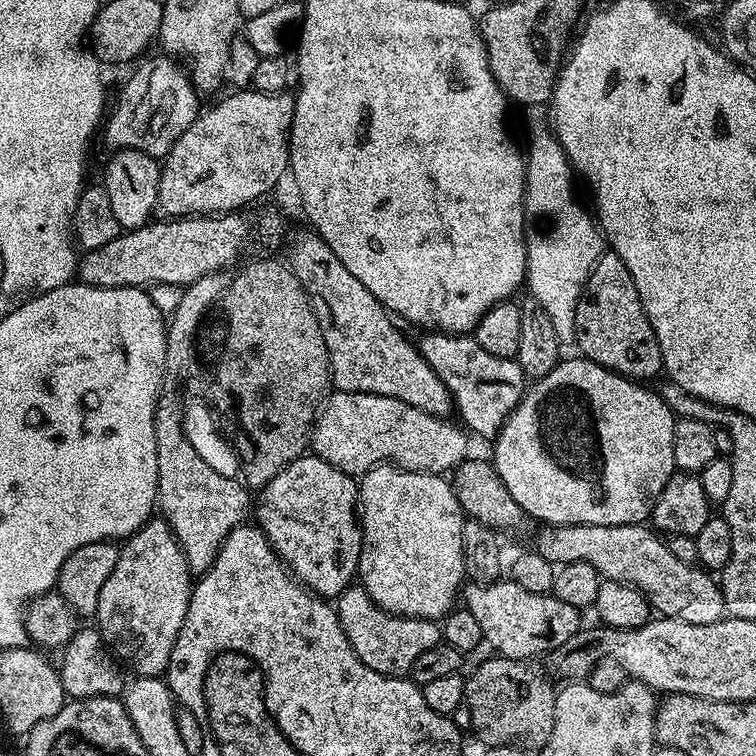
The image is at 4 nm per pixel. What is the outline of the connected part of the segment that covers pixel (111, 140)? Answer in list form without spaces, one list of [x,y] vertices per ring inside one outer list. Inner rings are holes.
[[[172,58],[163,59],[154,61],[152,65],[141,63],[141,68],[125,82],[116,100],[116,109],[107,113],[102,128],[102,136],[104,132],[104,140],[109,144],[109,149],[133,148],[163,158],[177,138],[195,122],[202,103],[196,87],[192,85],[191,75],[183,63]]]

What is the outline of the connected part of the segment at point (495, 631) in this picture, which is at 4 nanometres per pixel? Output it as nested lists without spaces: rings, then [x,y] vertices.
[[[501,578],[486,585],[469,583],[463,589],[462,604],[481,626],[483,643],[489,644],[493,653],[511,660],[528,662],[533,659],[531,656],[540,656],[543,652],[551,654],[570,642],[582,628],[581,609],[551,594],[530,594],[530,590],[522,590],[522,586],[511,578]]]

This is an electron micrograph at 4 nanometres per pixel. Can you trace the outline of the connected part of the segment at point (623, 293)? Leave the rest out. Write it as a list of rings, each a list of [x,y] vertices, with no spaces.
[[[608,250],[601,255],[590,278],[584,283],[584,292],[576,307],[575,347],[581,348],[584,351],[581,353],[587,359],[636,382],[648,382],[651,376],[661,375],[664,363],[658,338],[650,326],[648,316],[644,313],[644,307],[638,298],[638,290],[634,286],[634,278],[630,278],[630,270],[626,270],[626,262],[622,262],[620,255],[614,251]]]

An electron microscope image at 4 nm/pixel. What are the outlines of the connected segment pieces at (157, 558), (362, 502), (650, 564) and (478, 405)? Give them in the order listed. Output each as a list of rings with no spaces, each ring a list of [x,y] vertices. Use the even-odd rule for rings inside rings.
[[[162,518],[148,519],[119,549],[114,571],[98,594],[94,624],[115,659],[128,663],[136,676],[160,676],[167,673],[178,630],[182,630],[194,576],[174,530]]]
[[[380,464],[359,477],[358,519],[362,550],[358,584],[379,608],[395,616],[439,621],[452,612],[465,583],[462,526],[466,517],[455,487],[444,480],[447,479],[443,475],[434,472],[411,472],[409,468],[398,468],[395,464]]]
[[[553,524],[539,530],[538,550],[542,558],[557,566],[590,562],[601,578],[640,589],[653,611],[660,616],[693,622],[694,625],[710,625],[725,617],[725,602],[715,577],[701,567],[679,561],[651,527],[644,524]]]
[[[428,330],[418,340],[422,358],[450,390],[455,411],[469,433],[494,438],[526,391],[526,377],[515,358],[495,356],[478,346],[475,335]],[[464,419],[464,420],[463,420]]]

